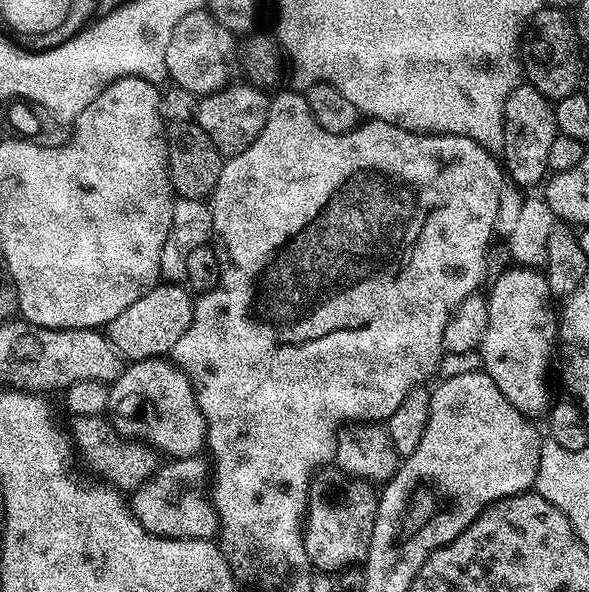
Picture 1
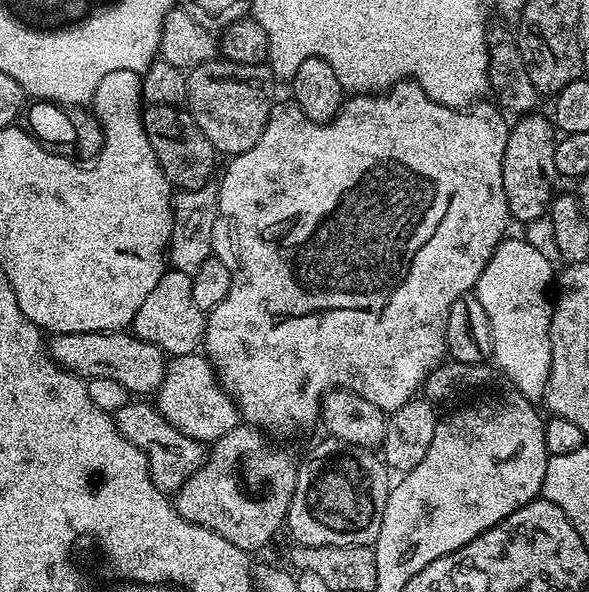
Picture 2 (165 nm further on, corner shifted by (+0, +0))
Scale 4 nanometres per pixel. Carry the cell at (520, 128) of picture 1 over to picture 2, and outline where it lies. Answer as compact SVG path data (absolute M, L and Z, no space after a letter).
M524 114L517 124L508 130L506 154L502 158L502 186L506 190L508 214L513 221L536 220L548 211L552 203L554 189L558 183L554 166L554 150L558 139L558 129L551 119L541 114Z

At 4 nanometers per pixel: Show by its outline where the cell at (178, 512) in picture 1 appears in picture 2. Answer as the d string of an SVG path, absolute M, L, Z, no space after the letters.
M247 422L222 434L207 449L204 465L175 492L178 514L191 524L214 530L243 552L255 554L266 547L276 531L285 527L298 467L298 460L284 448L272 448L271 442L261 429Z

